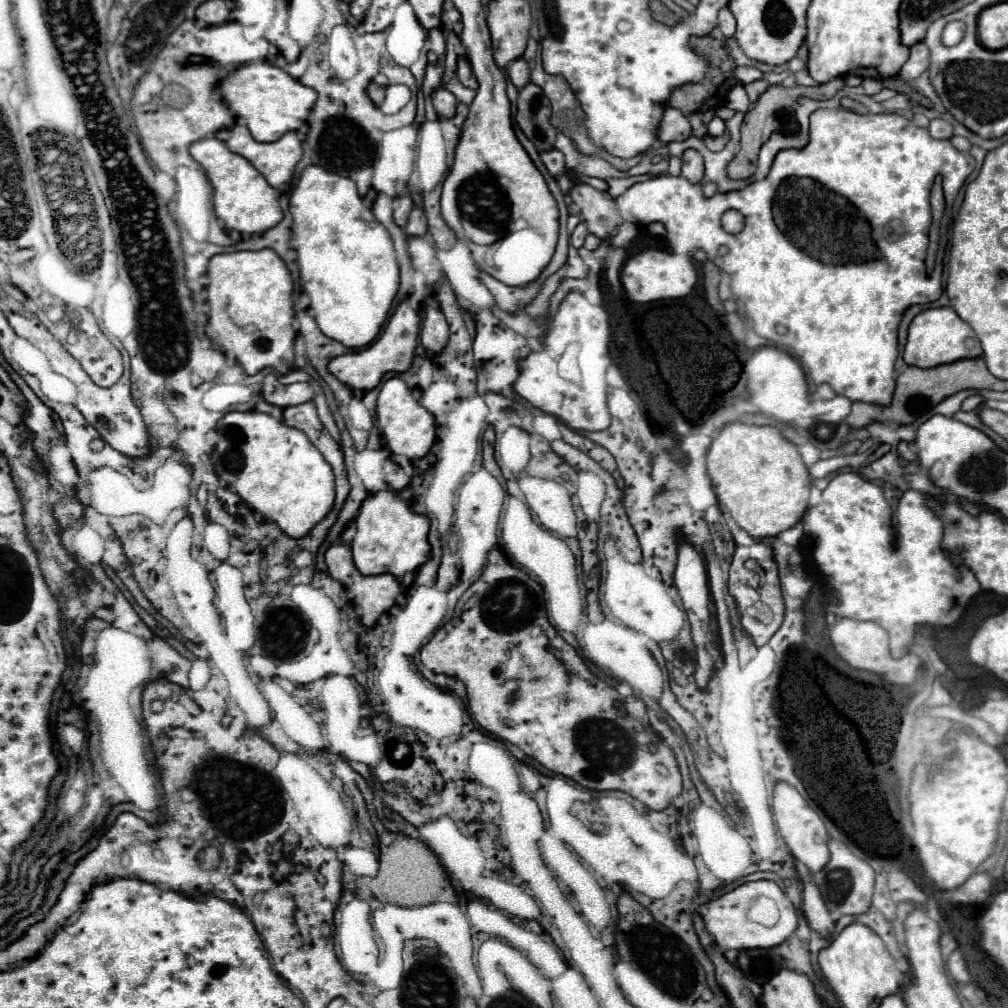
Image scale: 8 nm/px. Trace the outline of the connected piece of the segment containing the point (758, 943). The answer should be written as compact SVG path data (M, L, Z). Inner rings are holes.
M754 881L724 893L718 899L706 903L702 915L706 931L714 937L720 947L726 949L768 949L784 943L798 927L798 915L792 901L782 893L774 881ZM760 917L760 919L754 919Z

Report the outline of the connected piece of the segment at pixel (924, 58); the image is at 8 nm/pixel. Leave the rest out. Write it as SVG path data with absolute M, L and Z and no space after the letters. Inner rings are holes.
M920 41L918 45L912 45L910 47L910 59L904 63L904 67L902 67L902 71L900 71L900 77L904 79L904 81L914 81L914 79L918 79L926 69L928 69L928 65L930 65L930 57L928 57L930 53L928 53L928 49L926 49L926 45Z

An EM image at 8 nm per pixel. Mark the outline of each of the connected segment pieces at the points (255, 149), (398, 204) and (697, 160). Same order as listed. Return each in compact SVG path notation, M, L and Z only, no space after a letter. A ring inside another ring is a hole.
M234 125L226 145L230 151L246 157L276 189L292 179L296 163L302 159L302 143L296 131L288 131L278 141L260 143L244 125Z
M400 195L400 197L396 197L396 201L394 201L394 221L396 221L400 227L404 227L412 209L414 209L414 201L412 201L410 195Z
M688 149L682 155L682 177L690 183L702 183L704 181L704 159L700 153Z

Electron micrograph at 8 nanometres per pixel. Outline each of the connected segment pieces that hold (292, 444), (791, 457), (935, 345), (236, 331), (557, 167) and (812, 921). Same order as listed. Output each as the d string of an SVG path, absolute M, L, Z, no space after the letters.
M258 411L248 413L226 413L218 425L218 445L216 445L216 473L222 473L222 481L238 493L250 509L258 511L266 521L276 523L288 537L306 537L310 529L330 513L334 507L334 473L322 453L308 441L308 437L294 427L276 421L274 417Z
M726 425L708 451L708 475L720 505L752 537L774 537L794 527L808 509L808 469L776 427Z
M952 307L926 309L914 317L910 331L908 331L908 343L904 349L904 361L908 365L930 369L934 365L946 365L950 361L960 361L962 357L982 357L982 347L972 327L964 323Z
M236 251L214 255L208 263L208 325L214 331L214 341L226 355L232 355L248 375L256 375L258 371L270 367L280 375L292 369L294 361L294 339L296 333L292 327L294 311L292 311L292 277L284 265L284 261L272 251Z
M550 149L550 151L542 153L540 157L542 157L546 169L550 171L550 175L558 177L560 173L564 173L566 165L564 165L564 155L562 155L562 151L558 151L558 149Z
M814 883L802 885L802 913L808 921L808 925L824 939L832 937L834 933L834 921L822 901L822 895Z

